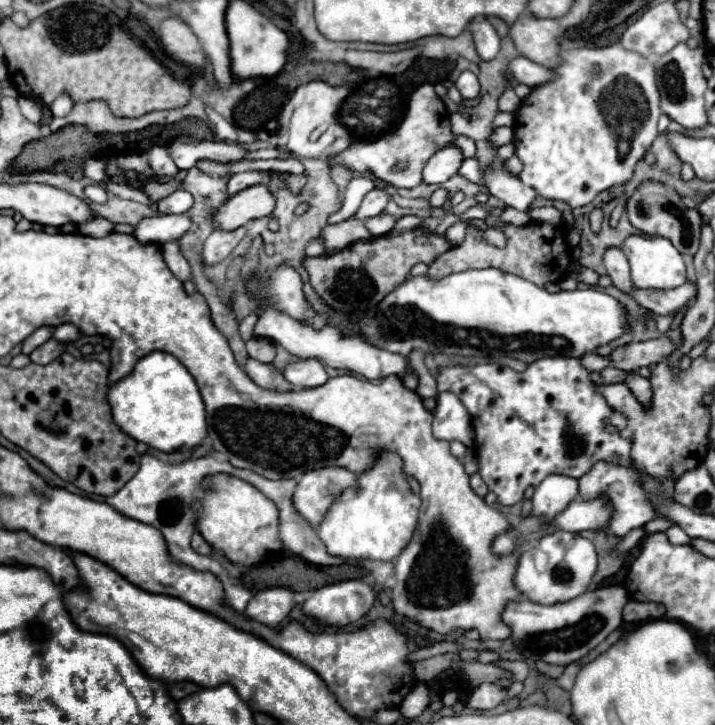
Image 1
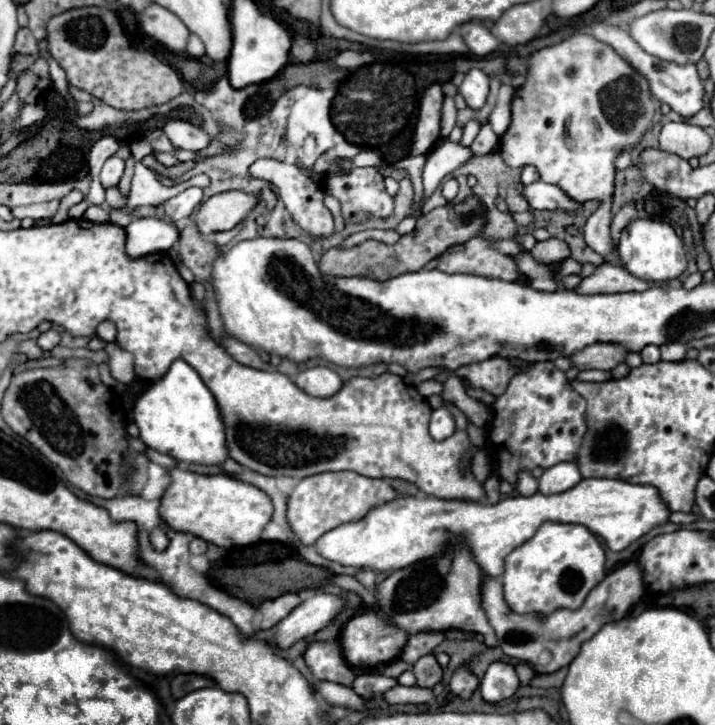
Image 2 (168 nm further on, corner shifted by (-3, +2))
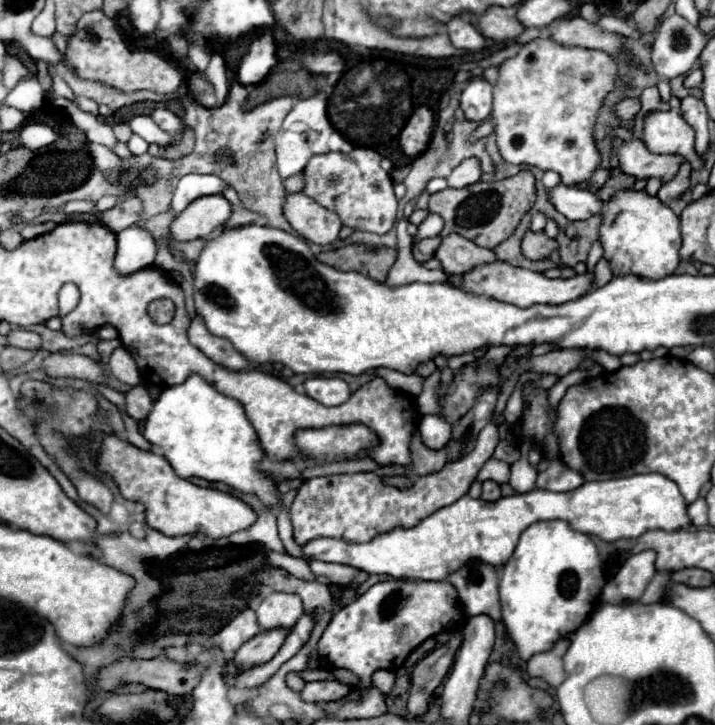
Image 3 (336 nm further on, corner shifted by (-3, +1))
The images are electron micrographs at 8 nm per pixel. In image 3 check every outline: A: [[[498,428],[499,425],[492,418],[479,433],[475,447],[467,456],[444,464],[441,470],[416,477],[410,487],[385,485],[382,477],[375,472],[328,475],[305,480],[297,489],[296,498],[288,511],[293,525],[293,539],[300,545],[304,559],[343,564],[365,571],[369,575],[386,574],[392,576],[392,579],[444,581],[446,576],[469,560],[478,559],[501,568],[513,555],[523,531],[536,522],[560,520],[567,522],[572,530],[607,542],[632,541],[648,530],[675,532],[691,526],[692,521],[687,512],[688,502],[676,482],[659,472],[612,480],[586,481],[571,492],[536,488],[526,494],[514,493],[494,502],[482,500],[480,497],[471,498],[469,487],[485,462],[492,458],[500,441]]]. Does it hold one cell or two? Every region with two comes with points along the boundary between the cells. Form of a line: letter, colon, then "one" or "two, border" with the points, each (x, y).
A: two, border (468, 493), (411, 527), (397, 526), (369, 541), (351, 542), (321, 536), (300, 545)

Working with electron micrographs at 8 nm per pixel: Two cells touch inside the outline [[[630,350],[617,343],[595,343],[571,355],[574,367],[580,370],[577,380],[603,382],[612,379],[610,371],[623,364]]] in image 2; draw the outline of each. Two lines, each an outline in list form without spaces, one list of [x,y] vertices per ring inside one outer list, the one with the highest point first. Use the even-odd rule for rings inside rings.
[[[595,343],[571,355],[574,367],[580,371],[600,369],[611,371],[623,364],[630,350],[617,343]]]
[[[588,369],[585,371],[580,371],[577,380],[588,381],[588,382],[603,382],[612,379],[610,371],[600,370],[600,369]]]

